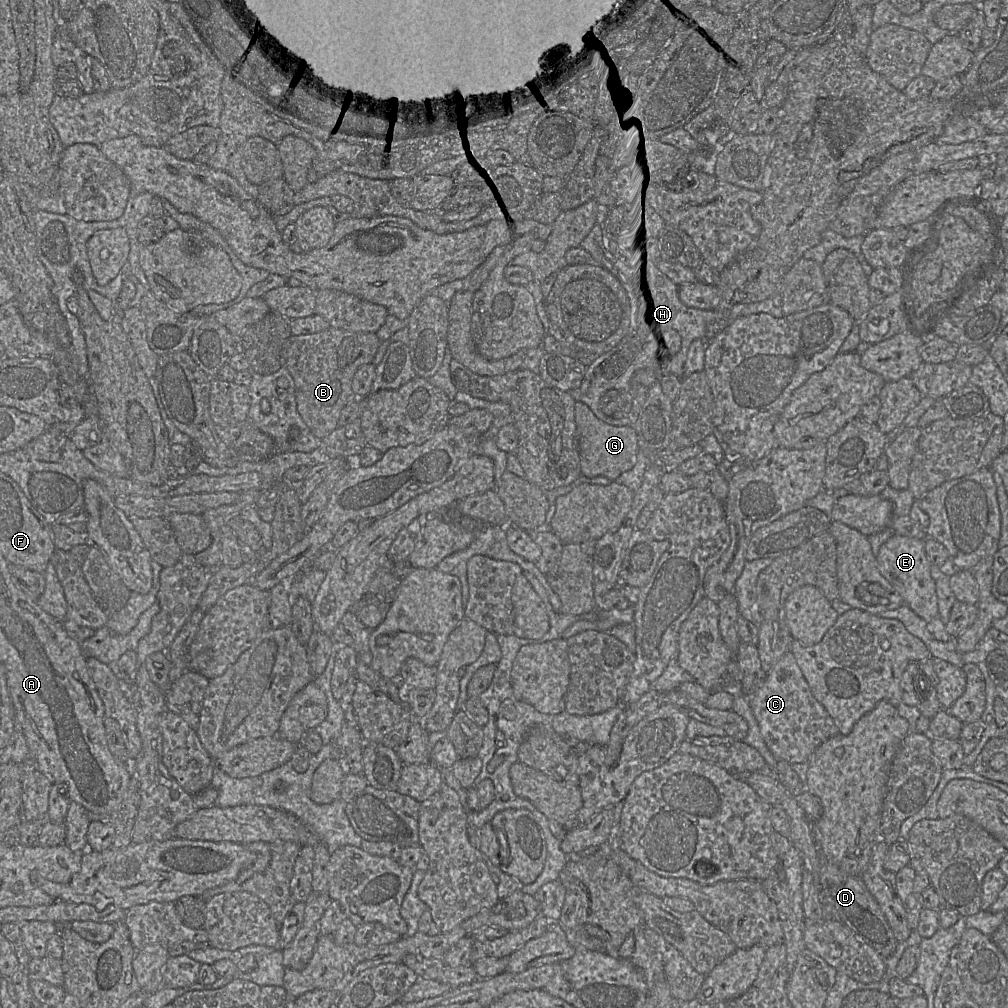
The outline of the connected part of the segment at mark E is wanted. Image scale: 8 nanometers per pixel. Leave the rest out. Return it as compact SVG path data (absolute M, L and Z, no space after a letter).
M894 534L881 546L875 558L879 572L901 595L903 604L926 622L927 629L937 640L950 641L952 637L939 616L935 581L930 572L932 564L926 556L924 541Z

